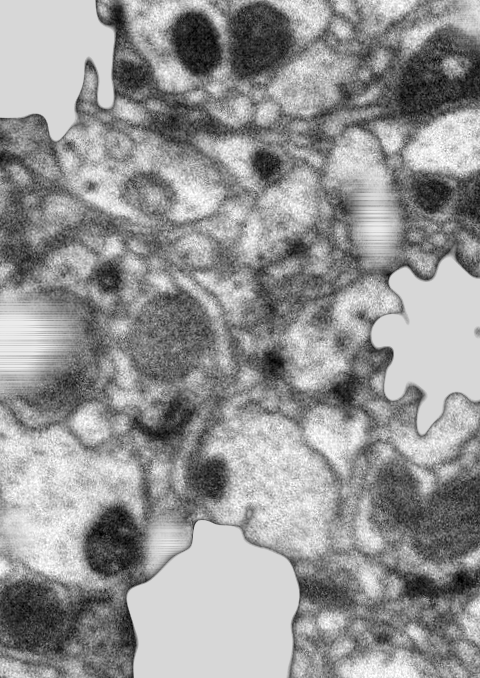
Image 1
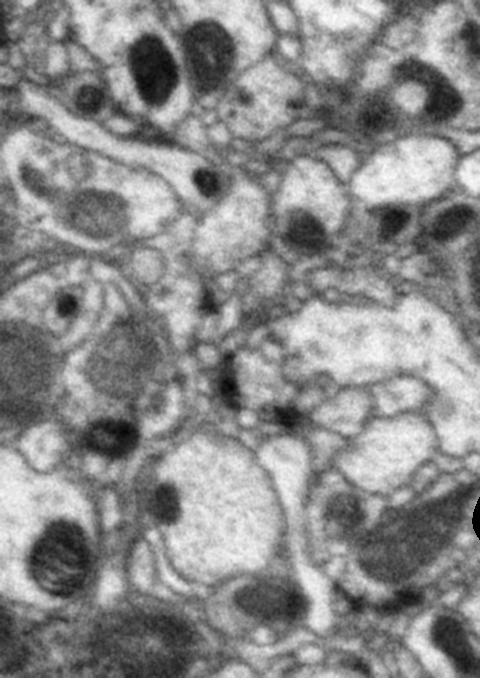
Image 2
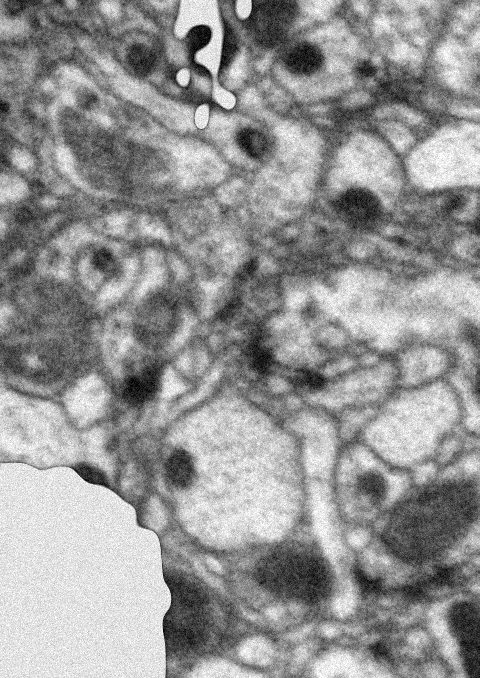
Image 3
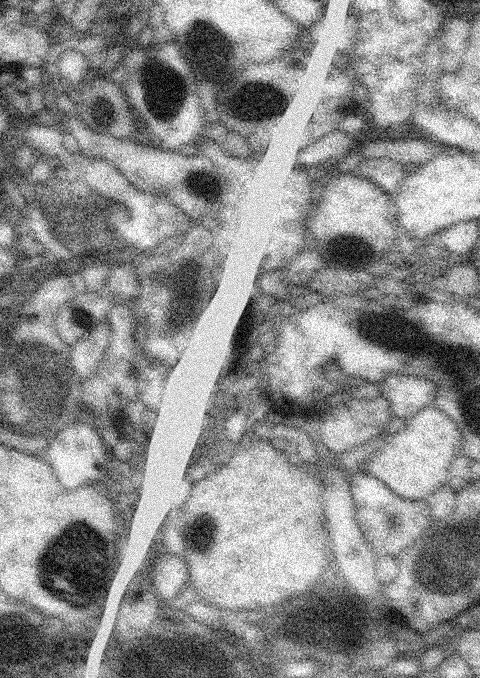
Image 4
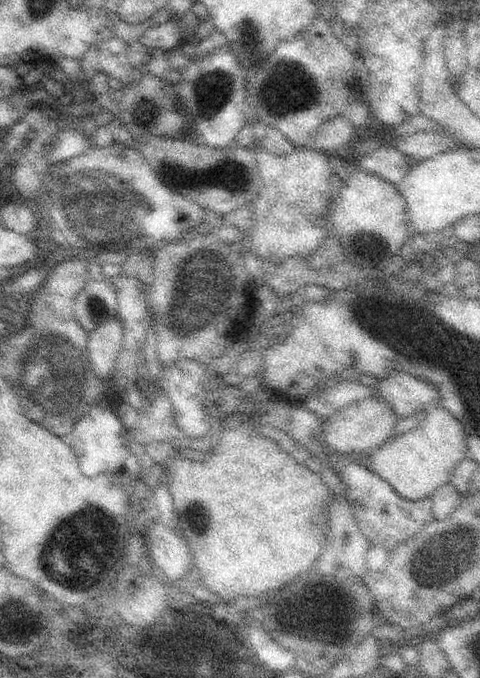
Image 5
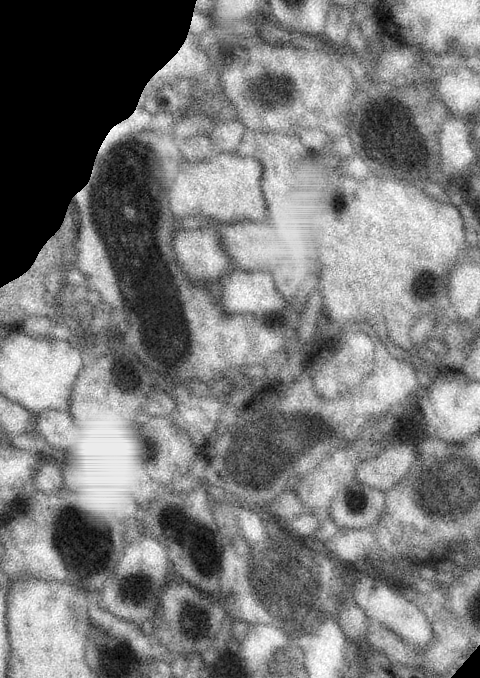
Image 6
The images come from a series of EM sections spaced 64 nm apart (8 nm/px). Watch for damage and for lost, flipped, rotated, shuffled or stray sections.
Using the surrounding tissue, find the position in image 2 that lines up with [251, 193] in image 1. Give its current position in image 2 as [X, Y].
[201, 213]

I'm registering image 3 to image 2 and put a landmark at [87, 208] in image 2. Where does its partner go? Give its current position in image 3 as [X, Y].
[130, 165]

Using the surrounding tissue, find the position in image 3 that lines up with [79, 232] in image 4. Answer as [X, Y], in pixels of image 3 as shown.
[105, 171]

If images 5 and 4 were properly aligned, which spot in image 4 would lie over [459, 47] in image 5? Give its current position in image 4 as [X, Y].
[455, 47]

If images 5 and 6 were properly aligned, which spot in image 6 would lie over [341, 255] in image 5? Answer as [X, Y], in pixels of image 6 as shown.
[150, 392]

